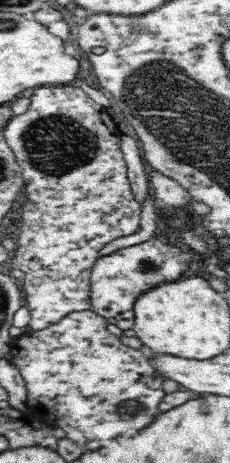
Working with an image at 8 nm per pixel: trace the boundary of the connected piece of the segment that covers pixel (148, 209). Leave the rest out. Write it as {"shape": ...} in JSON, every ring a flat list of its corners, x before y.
{"shape":[[150,195,148,196,148,200,146,200,146,204,141,206,141,230,131,236,120,236,120,238,112,240,110,244,106,244,106,246,100,250,100,254,102,254,100,258,103,256,111,255,113,252,119,249,148,241,152,236,154,236,154,234,156,234,157,217,158,216,156,216,155,213,155,201]]}

